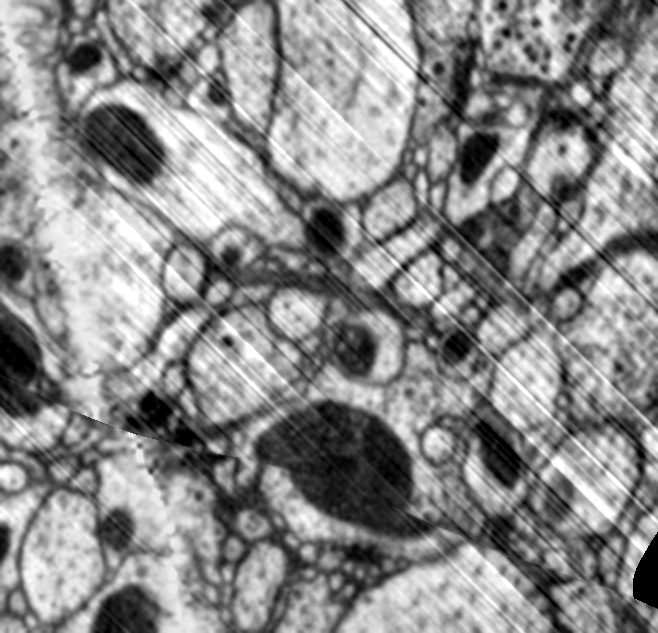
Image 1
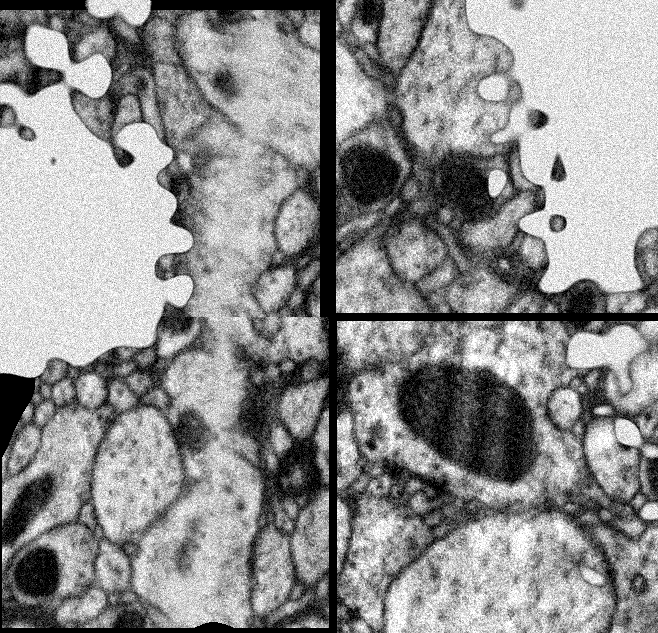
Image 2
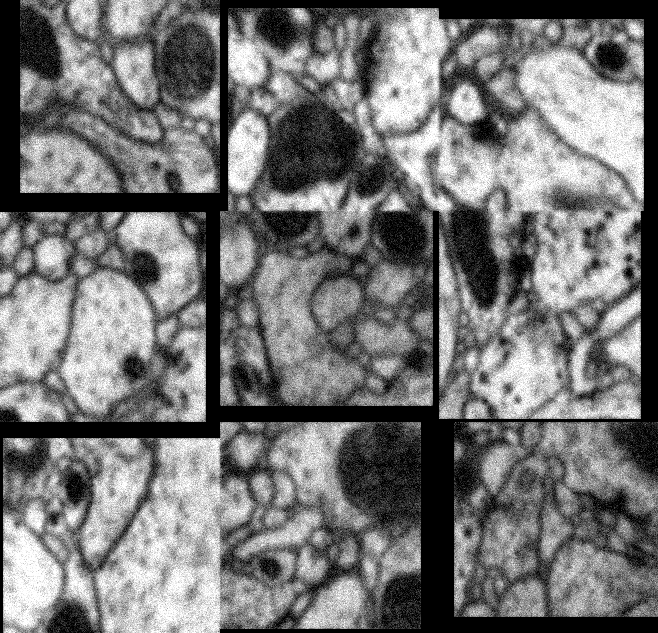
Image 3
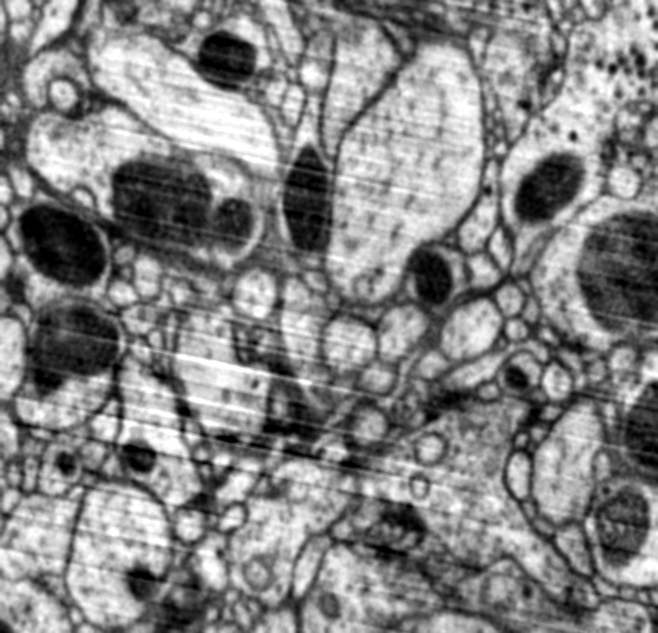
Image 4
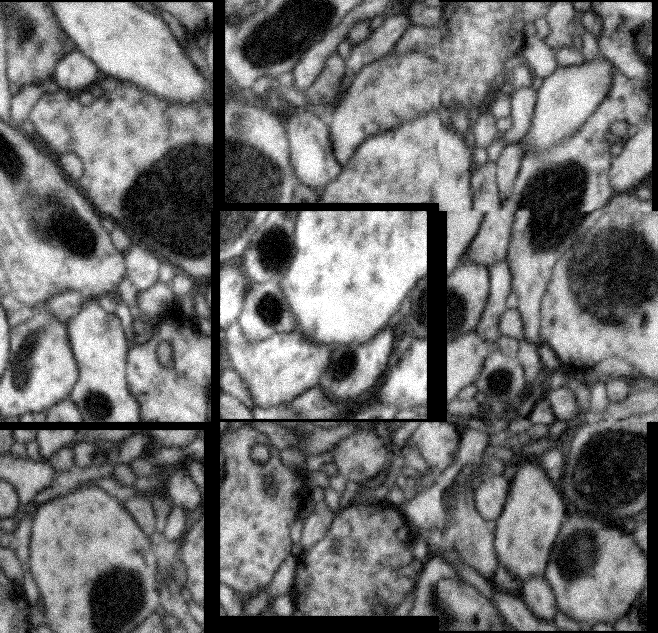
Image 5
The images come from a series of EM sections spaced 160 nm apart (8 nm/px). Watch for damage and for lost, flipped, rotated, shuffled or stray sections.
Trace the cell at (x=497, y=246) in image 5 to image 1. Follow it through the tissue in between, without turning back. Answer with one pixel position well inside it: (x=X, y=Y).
(x=391, y=210)

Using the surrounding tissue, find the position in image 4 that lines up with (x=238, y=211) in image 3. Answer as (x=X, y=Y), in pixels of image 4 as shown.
(x=257, y=238)

